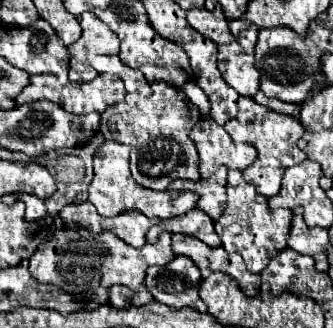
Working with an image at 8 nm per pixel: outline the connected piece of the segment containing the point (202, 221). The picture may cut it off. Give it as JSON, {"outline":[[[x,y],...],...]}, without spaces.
{"outline":[[[192,209],[186,215],[172,217],[168,221],[162,221],[162,223],[150,227],[150,231],[146,235],[148,243],[156,243],[158,237],[162,235],[162,231],[186,233],[186,235],[192,235],[192,237],[200,237],[210,247],[220,247],[222,245],[220,237],[214,231],[214,221],[206,213],[200,213],[200,209]]]}

